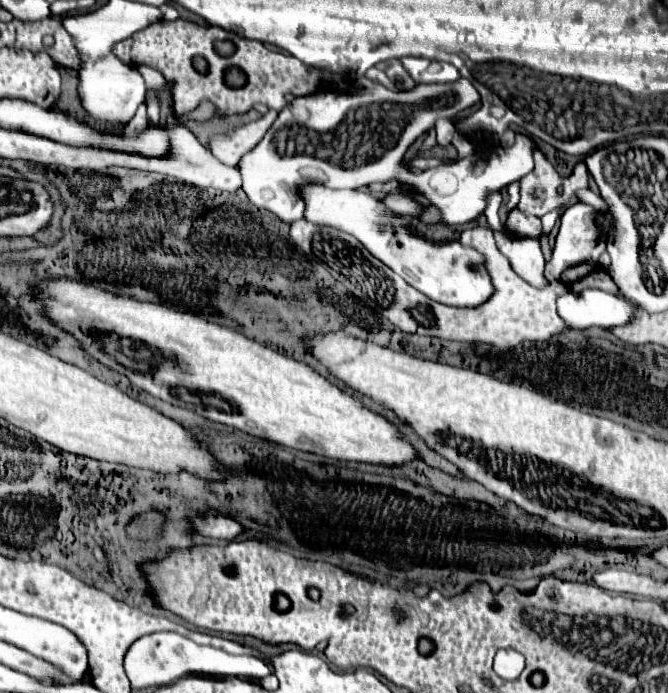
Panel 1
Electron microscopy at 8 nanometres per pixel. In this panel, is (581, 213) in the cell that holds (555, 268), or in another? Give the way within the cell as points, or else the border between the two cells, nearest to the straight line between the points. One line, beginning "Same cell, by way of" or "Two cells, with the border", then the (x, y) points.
Same cell, by way of (565, 237)

